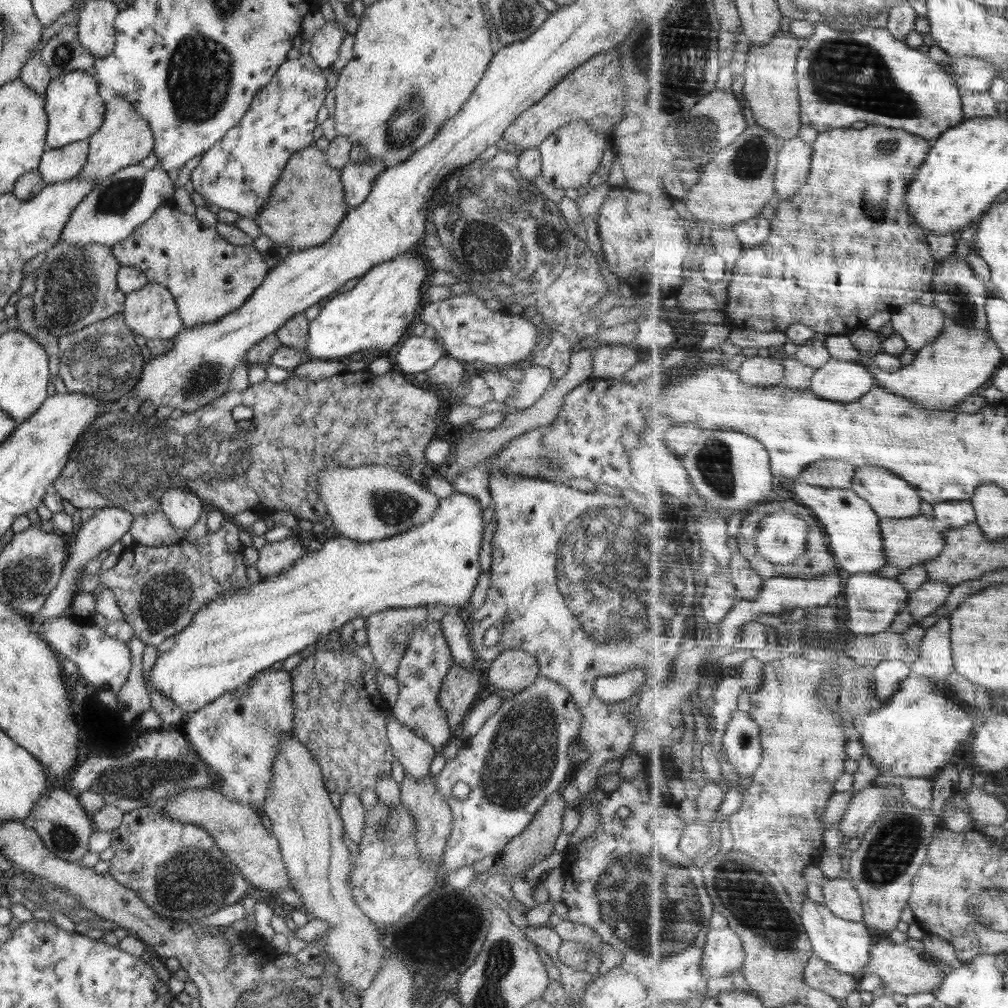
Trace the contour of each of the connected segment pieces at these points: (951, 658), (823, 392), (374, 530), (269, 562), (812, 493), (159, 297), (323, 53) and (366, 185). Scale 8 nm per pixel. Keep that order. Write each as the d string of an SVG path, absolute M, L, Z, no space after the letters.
M951 617L940 618L926 630L921 641L919 659L911 665L912 674L931 678L932 682L951 690L950 676L956 670Z
M832 358L816 372L810 390L820 398L850 403L872 392L877 384L877 378L866 366Z
M390 465L325 466L319 472L319 495L339 534L358 542L379 541L406 532L430 520L439 505L439 498L428 486Z
M296 536L267 542L258 552L256 570L262 578L274 579L280 572L290 568L304 553L305 548Z
M803 479L794 482L796 502L808 504L821 520L834 550L837 565L853 574L875 573L889 564L882 518L868 499L862 498L854 489L823 487L808 484Z
M147 283L140 290L125 295L121 313L128 329L145 339L174 340L186 329L168 288Z
M325 21L325 25L311 38L310 55L314 62L325 71L338 58L339 48L344 35L344 25L338 25L336 21Z
M377 158L363 163L346 163L340 175L349 208L359 205L369 194L375 178L386 168Z

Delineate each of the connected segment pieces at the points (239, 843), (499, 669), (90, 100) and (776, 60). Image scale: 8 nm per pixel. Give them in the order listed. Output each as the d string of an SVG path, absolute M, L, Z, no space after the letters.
M214 788L186 789L165 800L164 816L168 820L200 826L202 830L206 830L219 850L229 856L238 872L256 888L268 890L274 895L281 890L291 889L287 866L280 853L278 840L264 828L261 818L248 804L232 802Z
M503 650L490 663L488 680L502 694L526 690L540 675L537 660L525 650Z
M81 70L51 77L45 94L45 113L48 128L45 144L48 148L62 148L92 136L104 120L105 103L98 94L98 83L92 75Z
M780 31L773 41L750 47L747 69L744 72L745 90L753 110L756 124L765 126L779 136L782 144L798 137L803 124L803 110L799 88L799 54L802 47L799 36L789 31Z

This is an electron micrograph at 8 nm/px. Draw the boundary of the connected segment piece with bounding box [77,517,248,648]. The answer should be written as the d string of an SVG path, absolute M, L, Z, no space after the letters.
M227 517L218 531L207 533L205 536L198 538L194 543L188 544L187 542L178 542L169 545L146 546L134 542L124 548L119 556L118 563L114 568L110 568L110 570L100 570L99 574L89 574L86 572L84 575L80 575L79 581L77 582L78 592L88 592L88 594L93 594L93 591L97 590L99 586L107 586L112 591L112 594L116 599L116 604L123 612L124 620L133 628L135 637L142 640L142 642L145 642L146 645L162 648L174 634L177 634L181 630L183 631L184 628L190 624L192 616L194 616L209 600L215 600L215 598L218 598L221 594L224 594L229 590L236 590L241 586L247 586L247 567L244 565L245 546L238 538L241 530L242 528L238 524L234 524L232 521L228 520Z

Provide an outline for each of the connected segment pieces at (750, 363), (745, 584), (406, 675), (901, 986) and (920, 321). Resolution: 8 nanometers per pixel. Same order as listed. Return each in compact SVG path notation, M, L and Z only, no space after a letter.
M774 355L768 358L756 356L749 358L738 369L739 375L744 382L754 386L778 386L782 384L786 376L787 367Z
M741 551L733 555L728 579L736 584L740 595L746 600L756 600L765 587L765 579L760 577L760 573L752 566L751 560L748 560Z
M426 619L414 631L397 670L399 698L396 712L399 721L440 752L452 738L450 735L453 730L447 723L444 709L439 705L438 695L453 664L454 658L442 634L441 621L429 622Z
M879 934L872 949L872 960L866 966L866 974L876 974L881 977L884 988L891 994L911 994L939 991L943 983L944 970L925 960L919 952L908 946L908 943L897 944L886 935Z
M914 302L894 311L895 334L907 340L909 348L920 352L936 342L948 328L948 319L940 307Z

